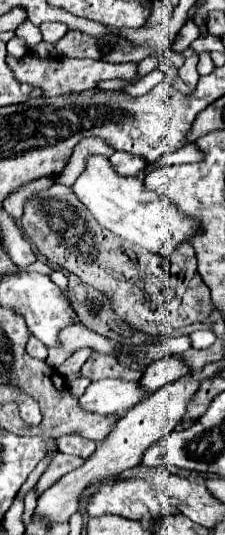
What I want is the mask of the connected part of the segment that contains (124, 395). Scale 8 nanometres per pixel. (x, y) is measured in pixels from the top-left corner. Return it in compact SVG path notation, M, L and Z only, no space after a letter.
M106 378L92 382L86 392L78 398L84 410L96 414L114 414L124 412L138 404L142 398L142 388L136 382L120 380L120 378Z

